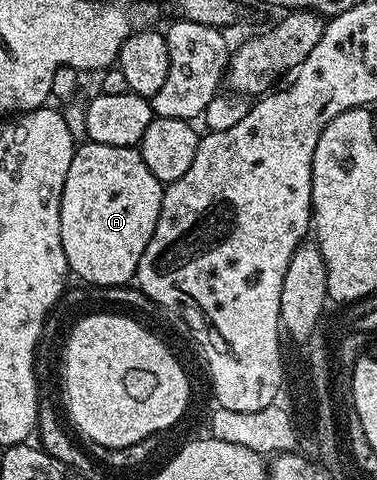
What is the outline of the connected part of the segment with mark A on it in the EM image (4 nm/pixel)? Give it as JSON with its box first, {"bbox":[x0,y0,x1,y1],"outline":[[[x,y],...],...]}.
{"bbox":[60,140,164,285],"outline":[[[92,140],[82,144],[72,155],[60,203],[66,263],[69,272],[86,285],[129,285],[137,278],[140,255],[156,231],[164,185],[148,171],[137,148],[108,147],[108,143]]]}

